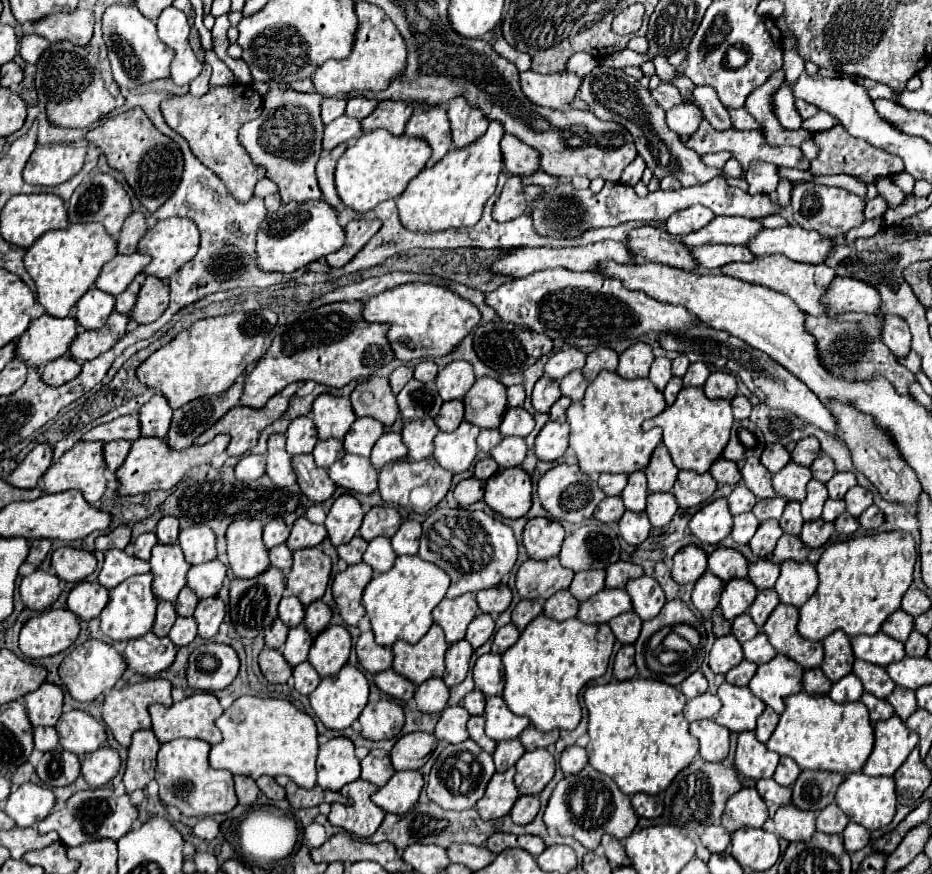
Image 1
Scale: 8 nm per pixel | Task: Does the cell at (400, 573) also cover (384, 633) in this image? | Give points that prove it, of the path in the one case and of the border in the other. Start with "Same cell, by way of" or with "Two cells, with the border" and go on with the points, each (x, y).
Same cell, by way of (403, 605)

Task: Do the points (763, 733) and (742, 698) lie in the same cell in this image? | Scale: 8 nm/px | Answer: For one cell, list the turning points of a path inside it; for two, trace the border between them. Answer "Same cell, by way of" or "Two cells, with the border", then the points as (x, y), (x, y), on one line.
Two cells, with the border (754, 731), (754, 729), (756, 728), (757, 718), (761, 716), (761, 714), (765, 711), (766, 707)

